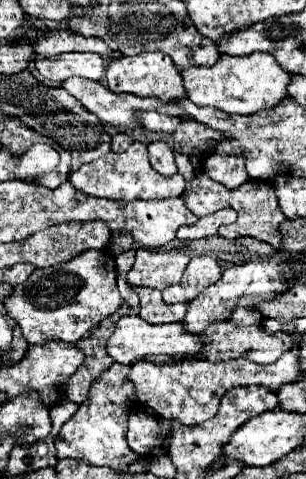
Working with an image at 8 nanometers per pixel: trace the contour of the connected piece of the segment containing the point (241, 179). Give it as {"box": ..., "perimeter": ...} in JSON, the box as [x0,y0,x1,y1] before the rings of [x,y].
{"box":[204,155,250,187],"perimeter":[[[210,155],[204,161],[204,173],[218,183],[226,183],[226,187],[236,187],[250,179],[242,155]]]}

